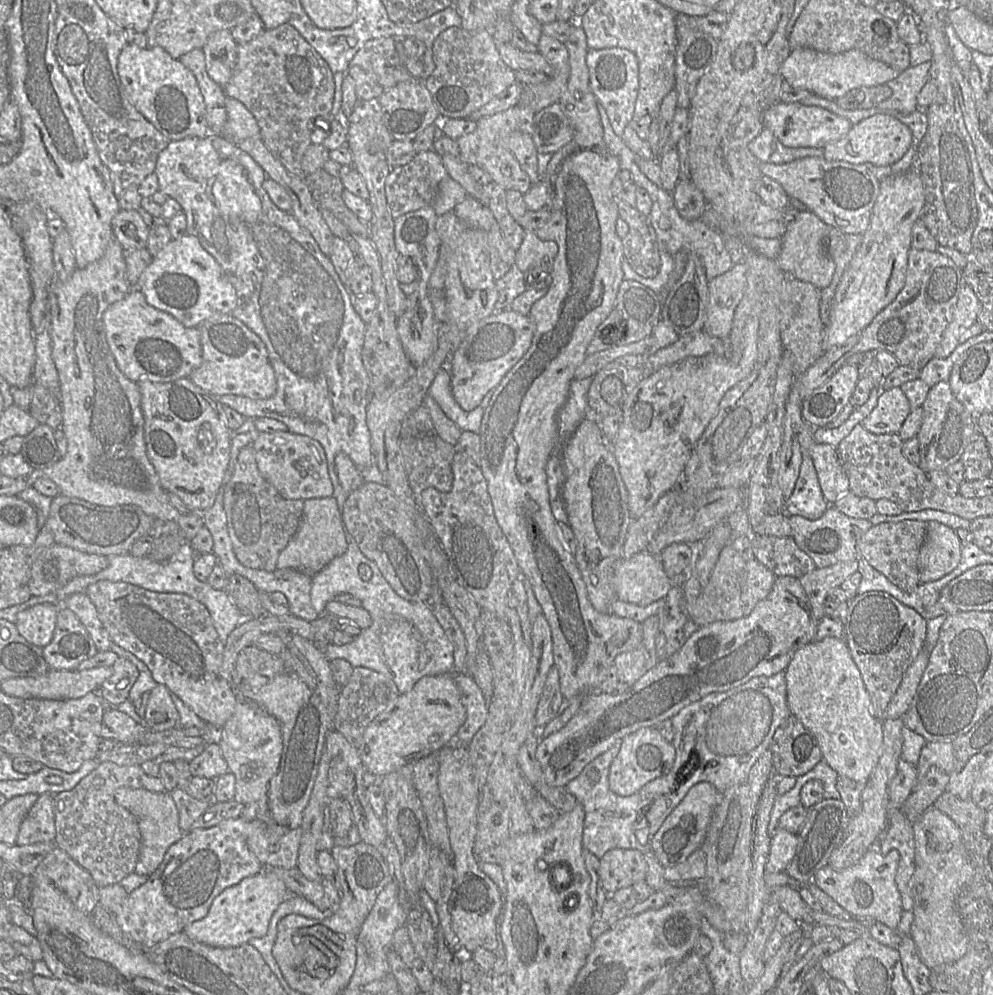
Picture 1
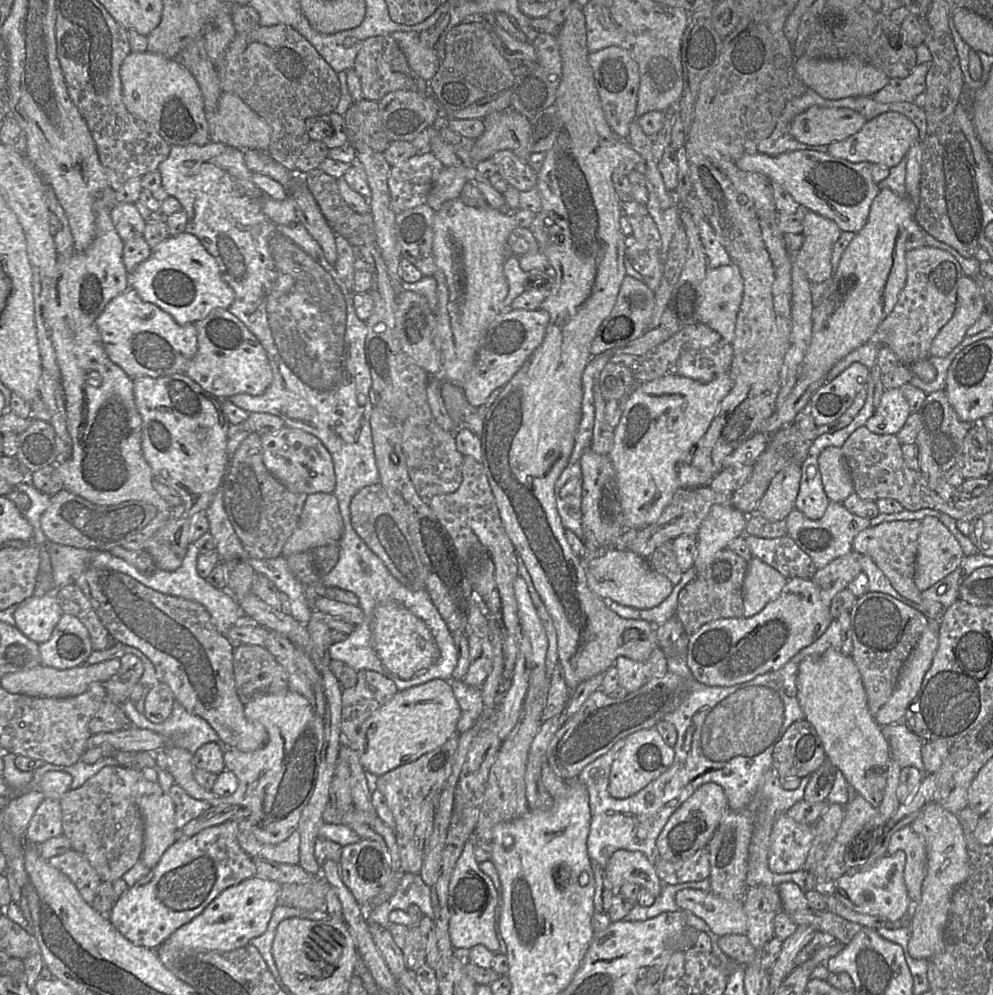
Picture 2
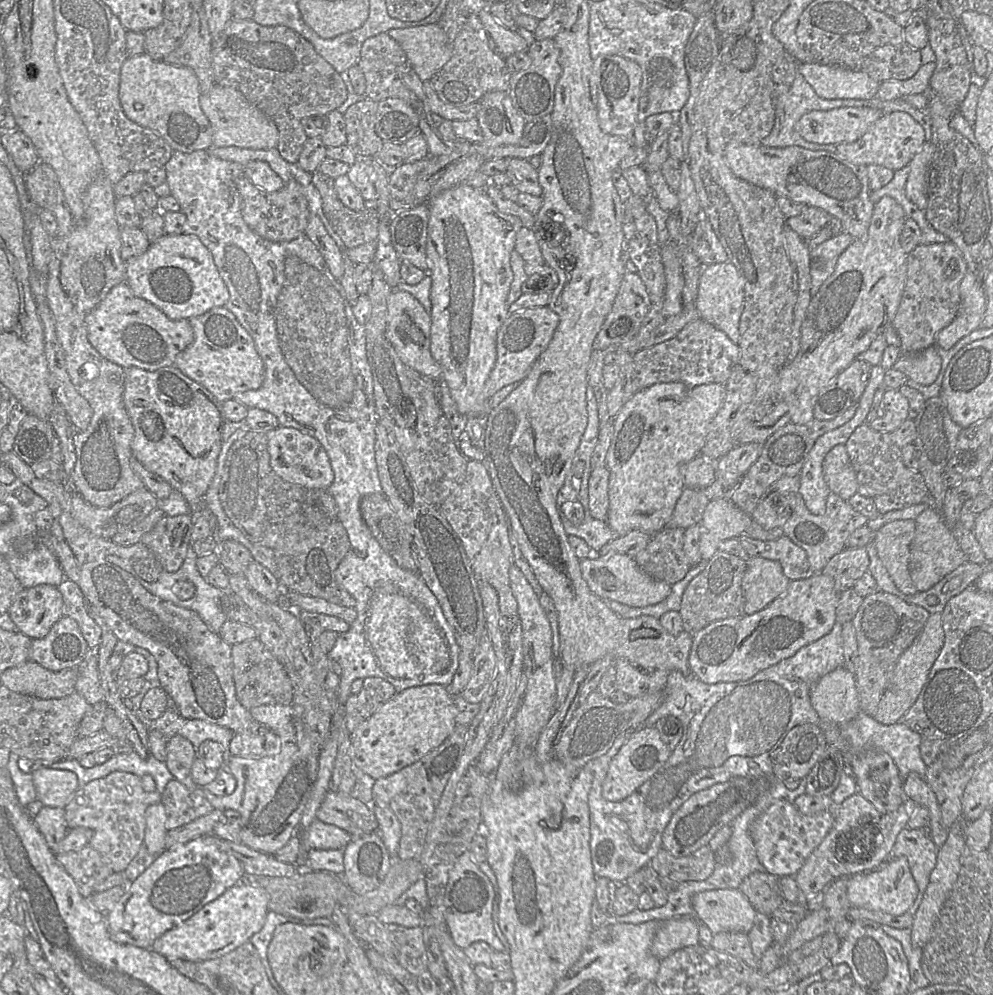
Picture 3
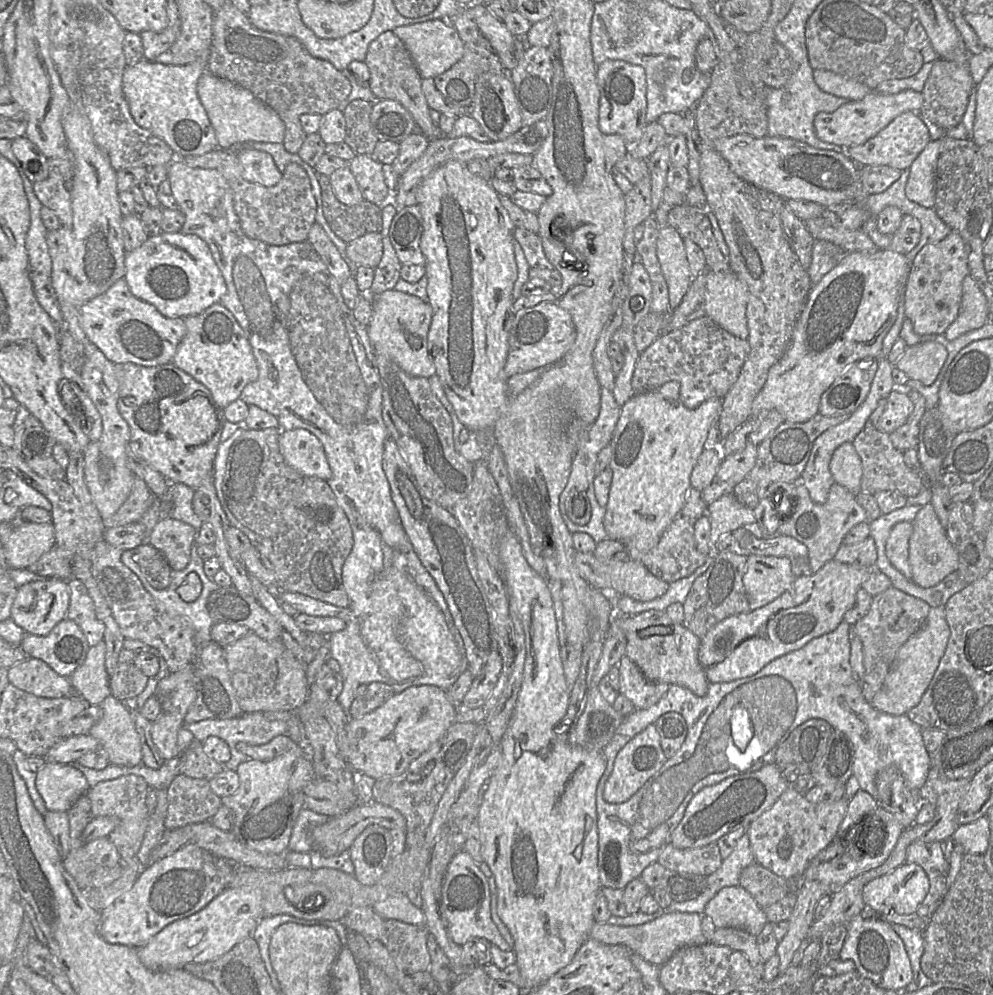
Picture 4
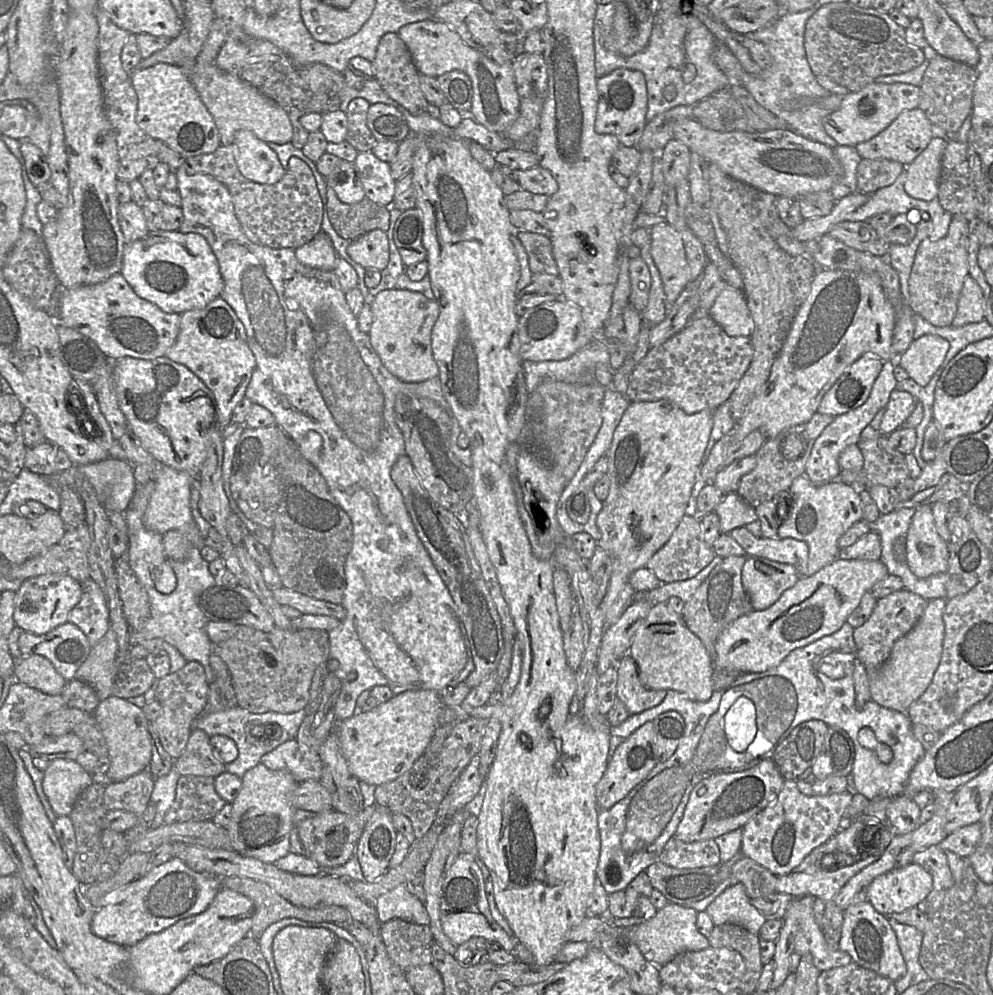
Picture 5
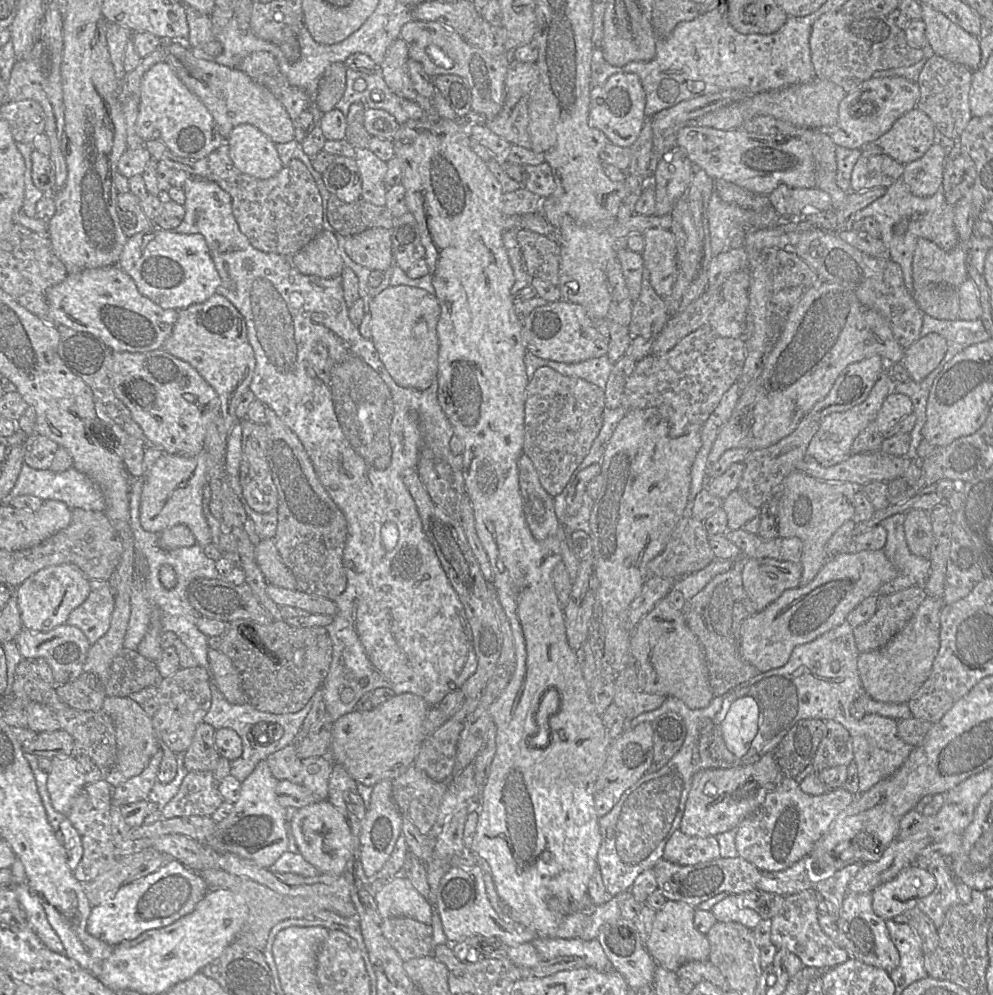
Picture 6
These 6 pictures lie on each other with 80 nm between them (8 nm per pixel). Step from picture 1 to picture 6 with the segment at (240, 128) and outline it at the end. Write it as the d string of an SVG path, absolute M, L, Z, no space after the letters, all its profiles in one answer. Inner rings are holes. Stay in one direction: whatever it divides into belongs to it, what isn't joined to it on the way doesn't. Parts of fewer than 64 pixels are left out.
M169 41L166 46L166 60L185 86L195 94L213 116L219 134L227 139L232 129L240 124L251 124L258 128L275 144L288 143L295 138L293 122L282 103L264 86L258 84L239 69L231 69L214 61L196 57L188 47L188 42Z

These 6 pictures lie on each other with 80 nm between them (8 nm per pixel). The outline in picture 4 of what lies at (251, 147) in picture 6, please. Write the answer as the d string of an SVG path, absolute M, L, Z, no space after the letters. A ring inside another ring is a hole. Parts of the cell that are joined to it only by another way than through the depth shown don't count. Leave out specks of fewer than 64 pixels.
M242 148L238 150L238 160L243 177L250 182L272 187L283 177L273 157L267 152Z

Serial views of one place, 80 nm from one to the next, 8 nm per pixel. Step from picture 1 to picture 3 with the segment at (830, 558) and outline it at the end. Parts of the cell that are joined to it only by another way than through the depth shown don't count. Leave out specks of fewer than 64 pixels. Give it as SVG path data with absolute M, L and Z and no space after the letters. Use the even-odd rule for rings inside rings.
M798 492L794 500L792 514L783 525L782 530L783 535L806 551L808 561L816 574L822 571L834 555L845 549L845 543L850 534L855 529L866 525L867 522L866 516L857 512L848 501L833 492L828 495L825 513L814 515L807 509L801 494Z

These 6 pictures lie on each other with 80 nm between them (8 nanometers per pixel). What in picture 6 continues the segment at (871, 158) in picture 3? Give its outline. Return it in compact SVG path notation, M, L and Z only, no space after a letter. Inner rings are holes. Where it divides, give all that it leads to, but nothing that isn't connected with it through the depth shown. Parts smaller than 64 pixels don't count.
M914 108L901 116L889 131L865 144L863 155L885 154L902 164L921 158L934 142L935 126L920 109Z

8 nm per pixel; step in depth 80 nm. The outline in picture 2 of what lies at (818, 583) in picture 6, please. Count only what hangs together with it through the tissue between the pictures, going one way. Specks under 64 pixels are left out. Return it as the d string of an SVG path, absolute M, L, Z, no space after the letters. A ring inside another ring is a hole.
M790 578L780 595L750 618L725 618L701 626L688 637L686 664L694 678L707 686L734 686L748 682L758 675L784 666L801 649L817 640L832 621L829 606L820 597L820 589L811 578Z

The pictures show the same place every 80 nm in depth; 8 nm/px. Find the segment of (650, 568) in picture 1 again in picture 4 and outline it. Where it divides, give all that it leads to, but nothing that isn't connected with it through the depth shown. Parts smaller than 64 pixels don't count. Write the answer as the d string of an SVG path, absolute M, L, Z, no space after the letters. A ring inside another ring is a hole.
M575 551L573 562L579 575L588 585L602 591L603 595L609 599L627 596L637 601L646 602L662 596L669 587L668 583L651 574L640 561L628 559L626 561L603 563L593 553L585 554Z

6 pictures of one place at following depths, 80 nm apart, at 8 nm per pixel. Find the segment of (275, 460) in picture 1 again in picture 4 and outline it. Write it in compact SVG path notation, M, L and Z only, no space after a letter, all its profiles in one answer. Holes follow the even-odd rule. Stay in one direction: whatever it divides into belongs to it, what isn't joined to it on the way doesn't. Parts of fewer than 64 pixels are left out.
M303 428L281 430L279 449L286 463L303 477L328 480L331 477L321 441Z

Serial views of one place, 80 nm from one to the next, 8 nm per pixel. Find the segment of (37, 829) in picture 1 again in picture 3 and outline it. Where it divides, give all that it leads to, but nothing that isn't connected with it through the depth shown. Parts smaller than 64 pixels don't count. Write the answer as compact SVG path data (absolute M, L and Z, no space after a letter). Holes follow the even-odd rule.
M42 806L32 817L48 846L56 853L57 845L64 839L68 831L64 809Z

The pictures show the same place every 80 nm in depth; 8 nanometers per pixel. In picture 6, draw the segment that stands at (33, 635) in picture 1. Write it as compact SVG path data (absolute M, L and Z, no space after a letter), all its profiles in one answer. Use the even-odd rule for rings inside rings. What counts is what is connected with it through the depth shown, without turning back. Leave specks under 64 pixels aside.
M73 564L45 567L22 582L15 591L23 628L48 632L67 623L70 613L89 596L90 580Z

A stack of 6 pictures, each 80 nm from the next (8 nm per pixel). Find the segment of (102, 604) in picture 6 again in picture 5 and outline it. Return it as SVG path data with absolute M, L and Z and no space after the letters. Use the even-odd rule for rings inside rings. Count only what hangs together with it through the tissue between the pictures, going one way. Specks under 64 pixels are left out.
M87 579L80 584L81 600L69 612L68 621L81 629L93 647L110 629L109 609L105 595L95 581Z

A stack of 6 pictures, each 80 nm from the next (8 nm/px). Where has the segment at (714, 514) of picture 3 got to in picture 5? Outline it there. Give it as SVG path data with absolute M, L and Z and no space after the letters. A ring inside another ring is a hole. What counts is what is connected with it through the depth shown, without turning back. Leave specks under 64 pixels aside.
M736 492L725 493L714 512L719 517L721 534L729 534L733 529L745 527L758 519L755 508Z

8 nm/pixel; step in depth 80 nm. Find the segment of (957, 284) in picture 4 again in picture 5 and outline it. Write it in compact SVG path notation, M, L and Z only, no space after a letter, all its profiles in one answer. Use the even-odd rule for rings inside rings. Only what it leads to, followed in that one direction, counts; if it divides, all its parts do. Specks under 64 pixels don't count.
M952 216L945 237L937 241L924 239L917 248L908 281L907 305L934 326L949 326L955 317L963 282L969 275L967 246L968 222L962 216Z

